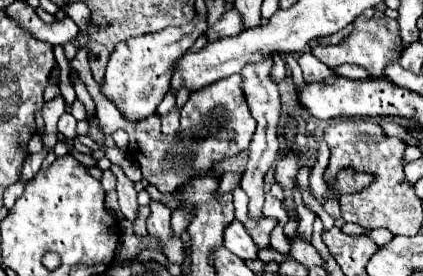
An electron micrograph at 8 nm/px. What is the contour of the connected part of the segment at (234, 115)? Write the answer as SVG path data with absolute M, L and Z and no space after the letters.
M86 49L78 51L76 57L70 61L70 69L78 73L88 93L96 101L96 119L100 129L104 129L104 133L108 135L113 134L116 129L124 129L128 133L130 149L142 169L142 177L160 193L176 193L176 189L180 189L184 181L192 181L192 177L202 177L204 173L210 173L214 165L218 165L222 159L234 157L248 149L256 129L256 121L250 117L250 109L240 87L240 75L232 75L204 89L192 91L186 103L186 113L180 119L178 133L168 137L160 131L160 117L156 113L142 121L128 121L102 93L98 93L100 85L92 77L86 53Z

